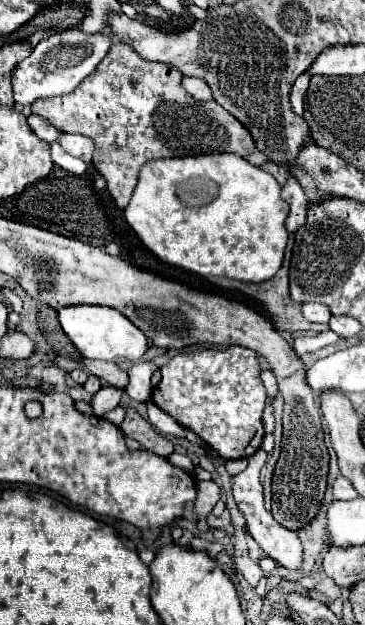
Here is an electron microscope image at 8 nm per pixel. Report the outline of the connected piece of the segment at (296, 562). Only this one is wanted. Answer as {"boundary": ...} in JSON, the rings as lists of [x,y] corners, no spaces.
{"boundary":[[[258,449],[252,457],[250,457],[250,463],[248,467],[232,477],[232,491],[234,491],[234,499],[238,503],[238,509],[244,513],[244,519],[246,519],[246,527],[248,527],[248,533],[254,537],[254,541],[262,547],[262,551],[274,559],[276,563],[288,567],[288,569],[300,569],[302,565],[302,545],[300,545],[300,539],[294,531],[288,531],[284,529],[278,521],[274,521],[274,517],[264,509],[264,499],[262,499],[262,483],[258,479],[260,475],[260,467],[264,465],[266,461],[266,451],[264,449]]]}

